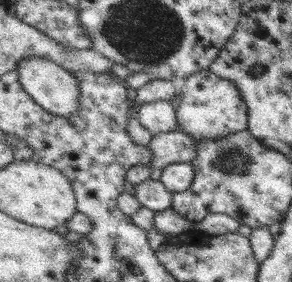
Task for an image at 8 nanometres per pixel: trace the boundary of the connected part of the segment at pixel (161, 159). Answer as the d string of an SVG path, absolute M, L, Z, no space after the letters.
M179 129L170 133L153 135L148 144L152 152L155 153L155 157L149 165L152 169L150 179L160 180L162 171L171 163L192 164L197 156L195 141L195 139L190 139L188 135L180 133Z

